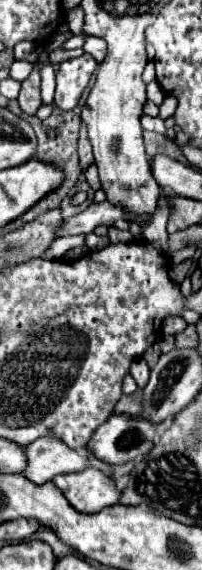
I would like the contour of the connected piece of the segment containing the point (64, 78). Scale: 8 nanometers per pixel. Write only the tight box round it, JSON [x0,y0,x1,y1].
[55,54,97,110]

